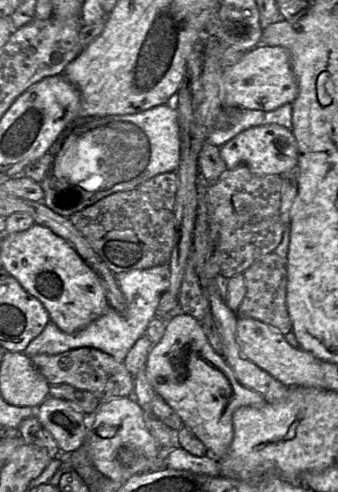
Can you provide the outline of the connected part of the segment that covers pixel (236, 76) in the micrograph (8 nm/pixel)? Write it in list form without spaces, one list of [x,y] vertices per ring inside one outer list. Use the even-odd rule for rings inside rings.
[[[259,44],[245,52],[240,60],[223,71],[220,81],[220,100],[223,108],[273,111],[284,104],[292,104],[298,95],[298,85],[292,70],[288,51],[280,46]]]

